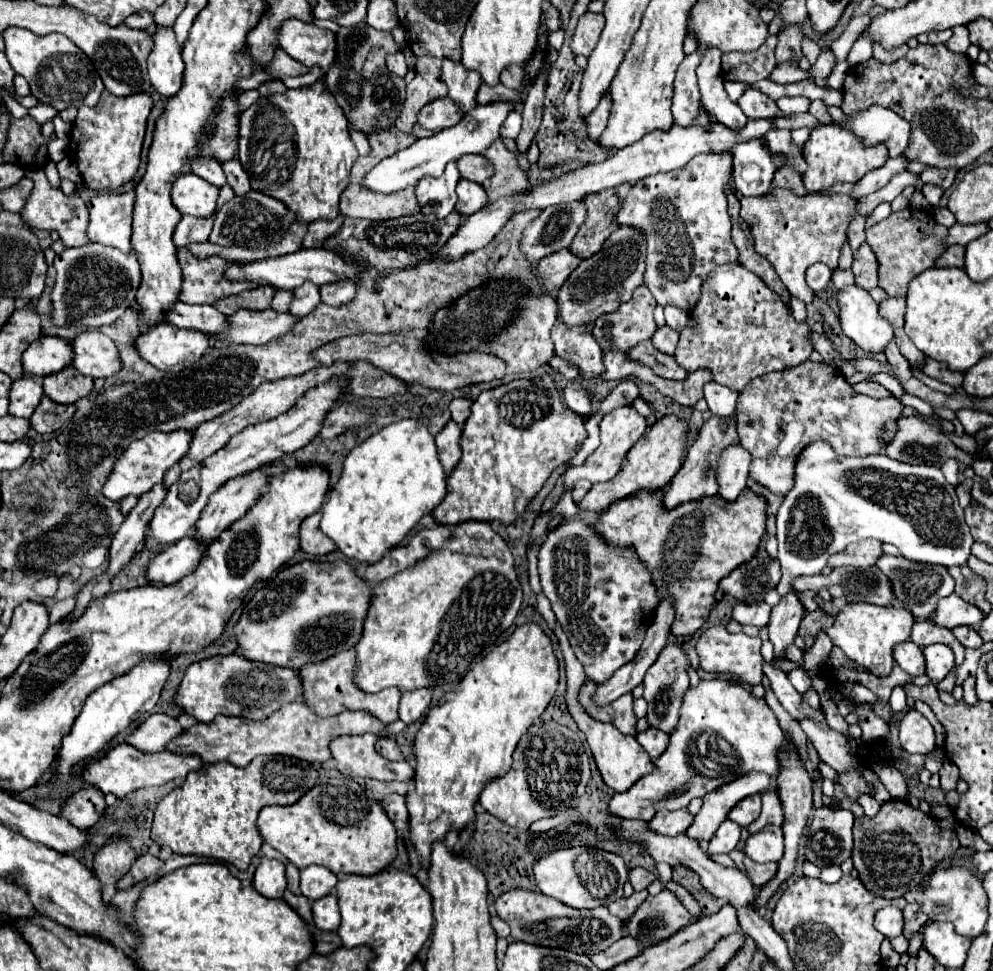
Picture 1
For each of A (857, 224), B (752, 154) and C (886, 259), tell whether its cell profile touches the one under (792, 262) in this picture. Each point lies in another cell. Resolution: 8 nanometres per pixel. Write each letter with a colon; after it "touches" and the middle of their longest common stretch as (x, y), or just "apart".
A: touches (847, 228)
B: touches (758, 196)
C: apart

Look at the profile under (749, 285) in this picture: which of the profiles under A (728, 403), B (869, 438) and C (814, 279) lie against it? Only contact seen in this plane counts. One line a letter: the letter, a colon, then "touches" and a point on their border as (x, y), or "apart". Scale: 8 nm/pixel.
A: touches (725, 386)
B: touches (773, 371)
C: apart

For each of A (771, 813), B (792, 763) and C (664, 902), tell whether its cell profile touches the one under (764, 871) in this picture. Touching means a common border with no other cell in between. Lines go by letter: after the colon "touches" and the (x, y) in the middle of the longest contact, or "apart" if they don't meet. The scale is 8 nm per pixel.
A: apart
B: touches (771, 880)
C: apart

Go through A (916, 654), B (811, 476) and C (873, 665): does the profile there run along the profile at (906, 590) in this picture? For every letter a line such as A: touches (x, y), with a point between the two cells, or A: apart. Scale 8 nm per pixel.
A: apart
B: touches (923, 563)
C: touches (907, 609)

